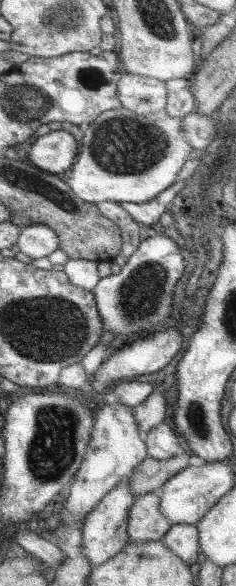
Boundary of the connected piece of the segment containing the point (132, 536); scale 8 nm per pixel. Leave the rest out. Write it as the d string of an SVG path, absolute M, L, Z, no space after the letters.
M156 492L137 496L128 512L129 542L154 542L168 532L172 524L159 512Z

